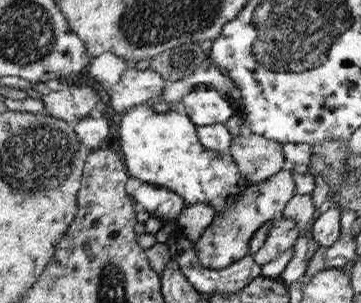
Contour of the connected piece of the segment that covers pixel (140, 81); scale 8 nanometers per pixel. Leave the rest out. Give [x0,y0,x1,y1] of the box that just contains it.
[108,68,167,116]

